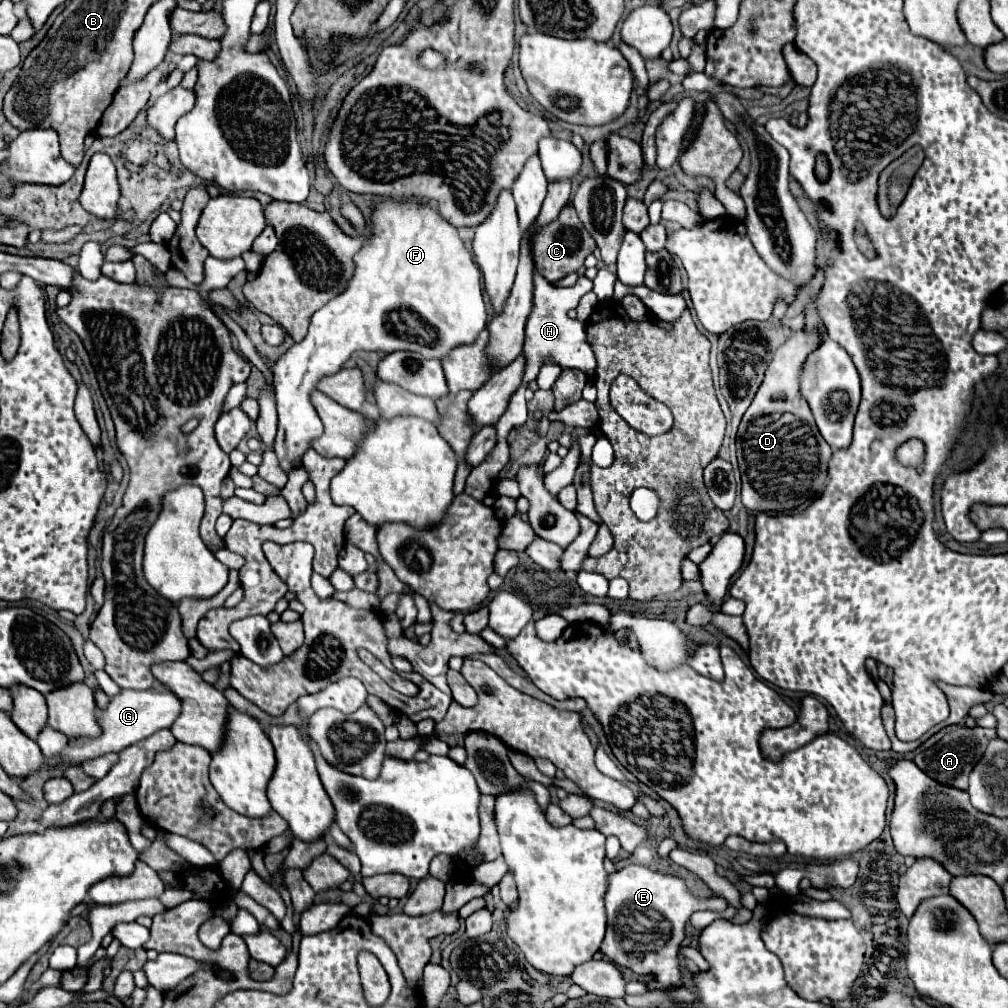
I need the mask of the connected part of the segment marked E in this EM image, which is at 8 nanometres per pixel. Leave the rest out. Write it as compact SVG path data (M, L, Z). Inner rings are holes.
M627 866L609 876L609 890L605 894L605 908L607 908L607 934L601 944L601 952L611 958L619 968L629 968L631 972L647 978L649 990L671 990L681 988L681 968L679 968L679 948L685 938L685 924L697 910L717 910L723 912L727 902L719 896L713 898L697 898L689 892L685 882L677 876L659 874L645 866Z

